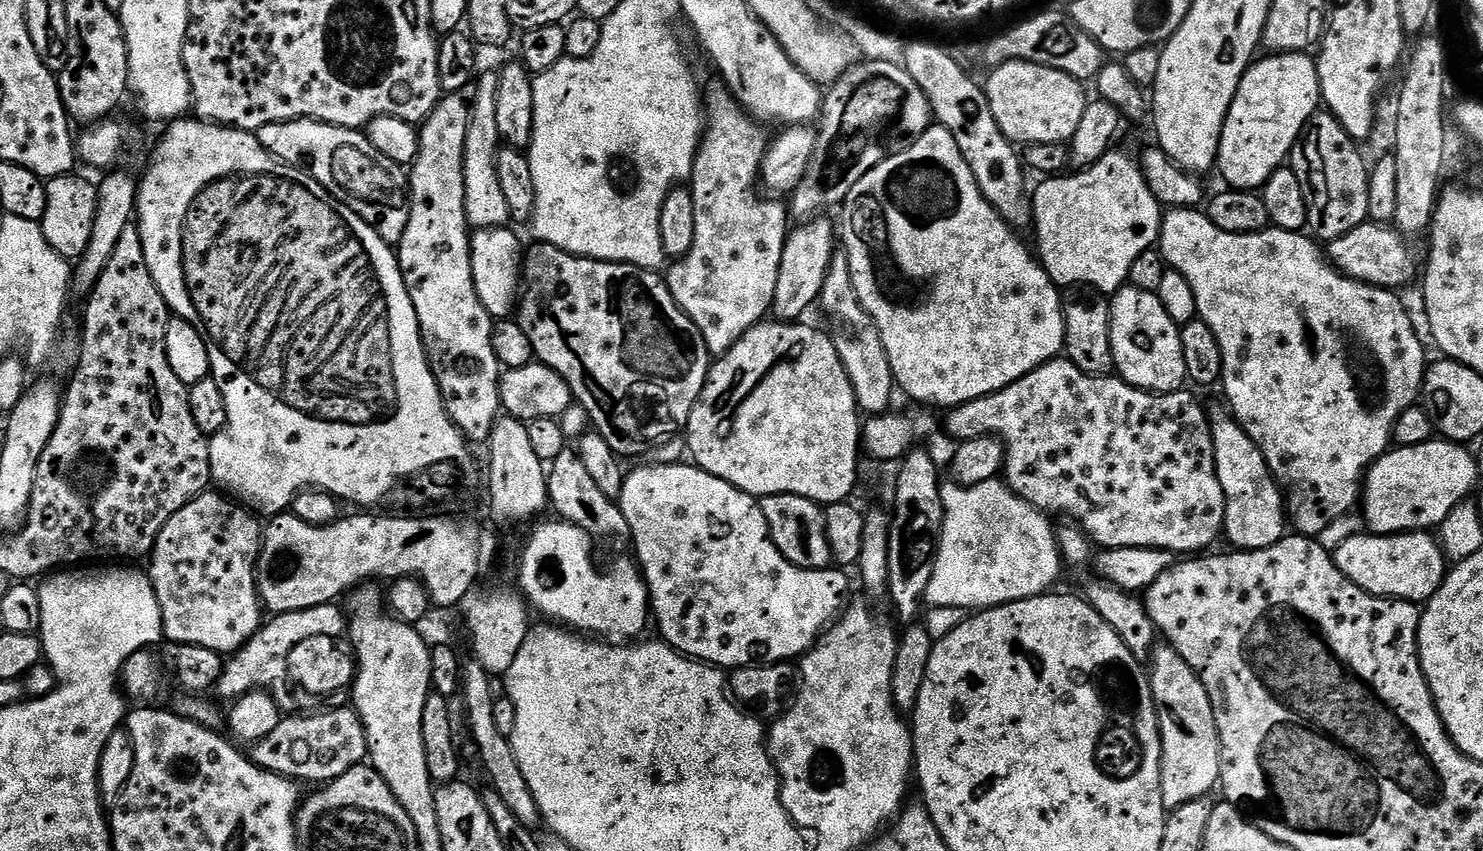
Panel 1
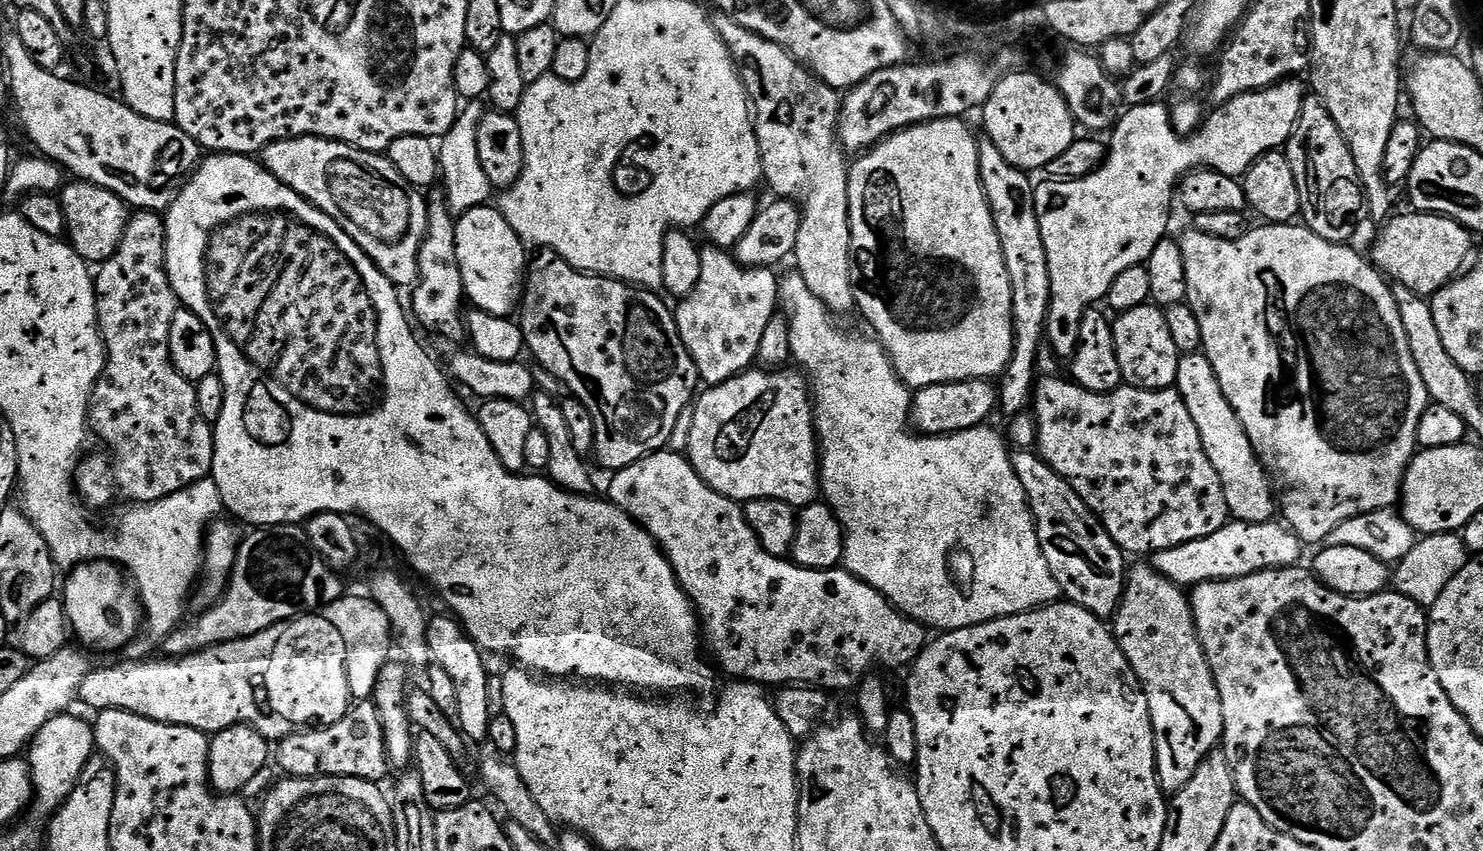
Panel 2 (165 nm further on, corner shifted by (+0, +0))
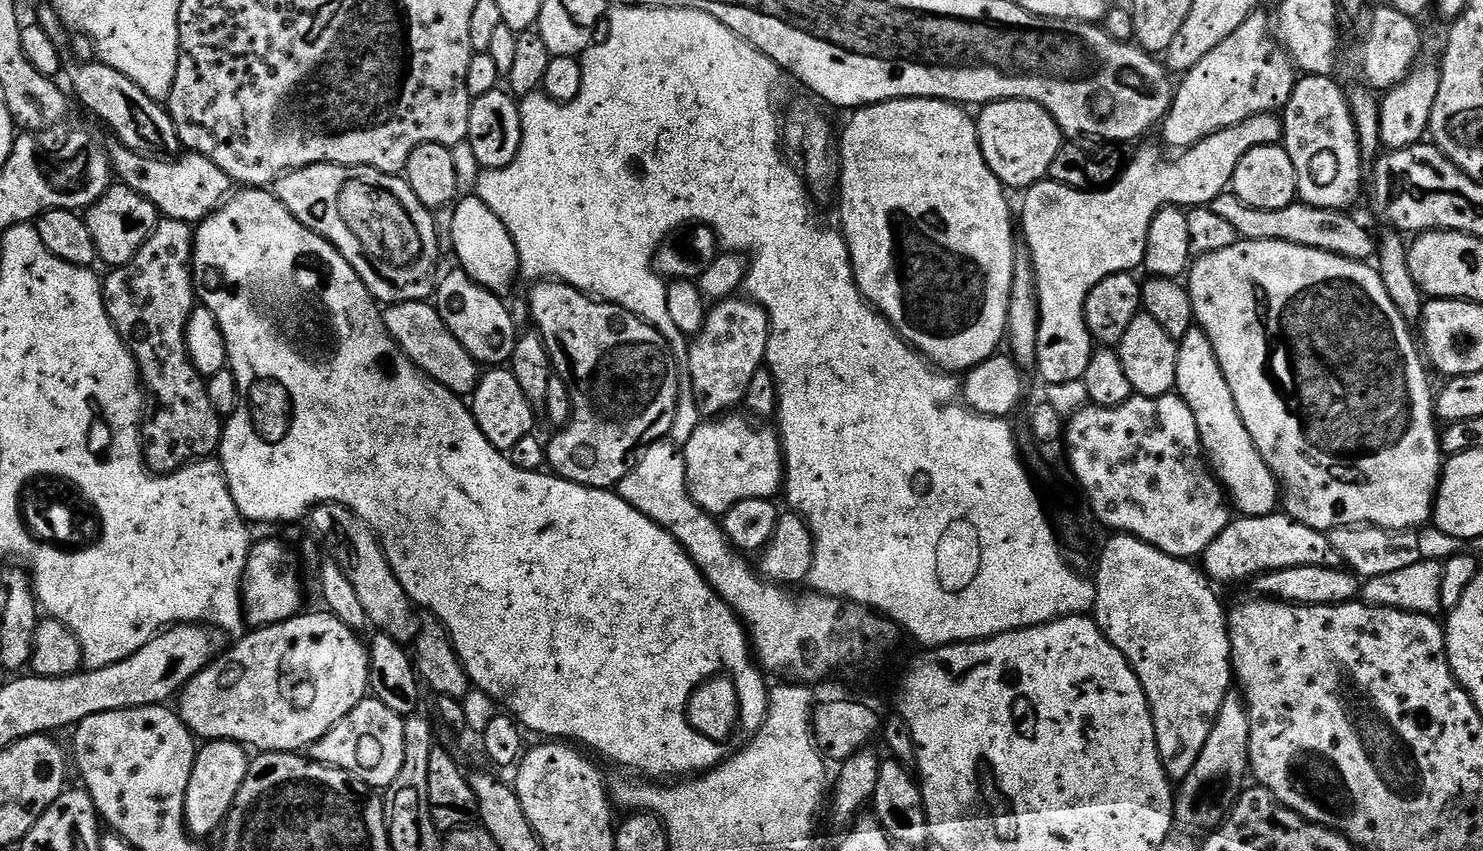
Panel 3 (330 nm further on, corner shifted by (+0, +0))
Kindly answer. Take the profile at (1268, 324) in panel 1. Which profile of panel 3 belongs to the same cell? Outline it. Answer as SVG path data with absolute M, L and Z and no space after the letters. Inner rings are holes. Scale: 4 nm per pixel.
M1239 239L1227 250L1218 250L1218 254L1195 257L1186 272L1186 287L1194 306L1195 323L1204 331L1206 338L1210 338L1218 366L1234 394L1238 414L1242 414L1242 422L1246 430L1250 430L1250 438L1254 438L1258 454L1262 454L1266 466L1270 466L1276 475L1282 508L1287 515L1325 534L1334 528L1366 524L1406 532L1420 530L1427 520L1429 523L1433 519L1434 499L1442 471L1440 432L1434 413L1434 388L1428 385L1429 369L1418 351L1417 341L1416 344L1412 341L1409 321L1404 319L1398 306L1394 306L1390 294L1386 294L1379 271L1371 263L1290 242Z

